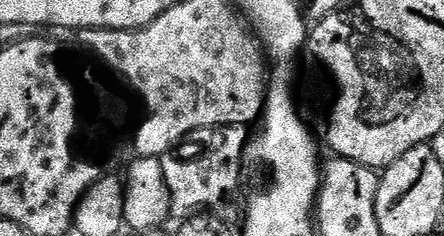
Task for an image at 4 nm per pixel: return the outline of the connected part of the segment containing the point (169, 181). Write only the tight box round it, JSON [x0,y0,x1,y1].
[163,148,243,220]

